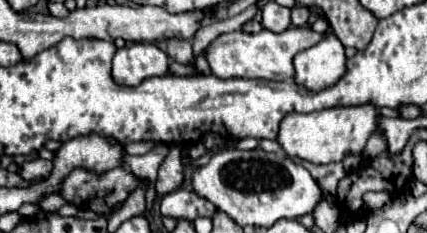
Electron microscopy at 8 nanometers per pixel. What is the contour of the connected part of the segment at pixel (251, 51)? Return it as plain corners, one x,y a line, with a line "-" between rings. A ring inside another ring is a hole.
289,27
287,31
271,33
267,29
249,35
245,31
233,31
219,35
209,47
207,47
207,61
211,65
213,75
219,79
231,79
240,77
247,79
267,79
267,81
287,81
295,77
293,57
299,51
305,51
319,43
325,37
325,33
315,33
309,27

